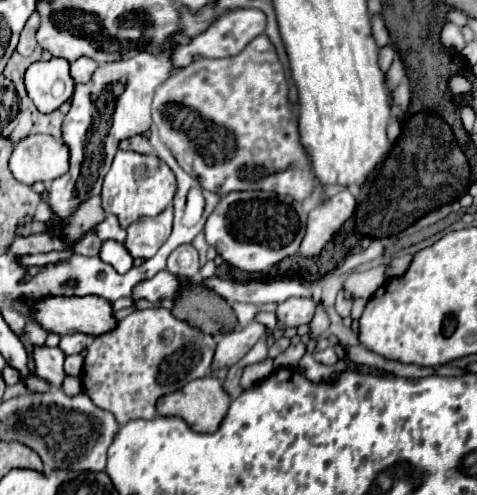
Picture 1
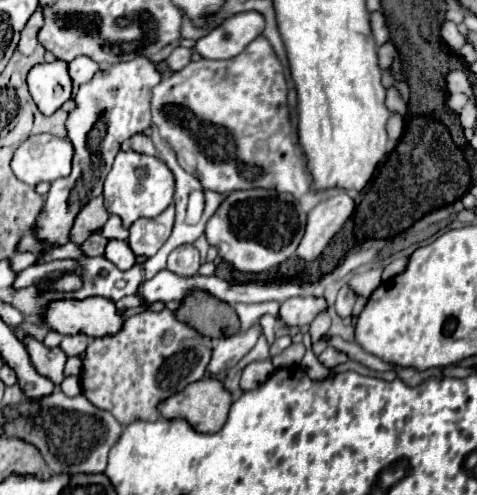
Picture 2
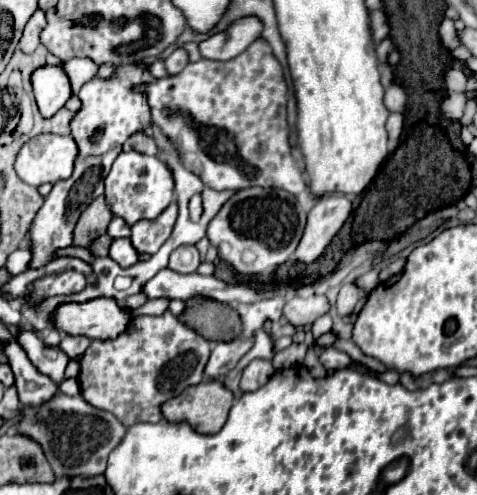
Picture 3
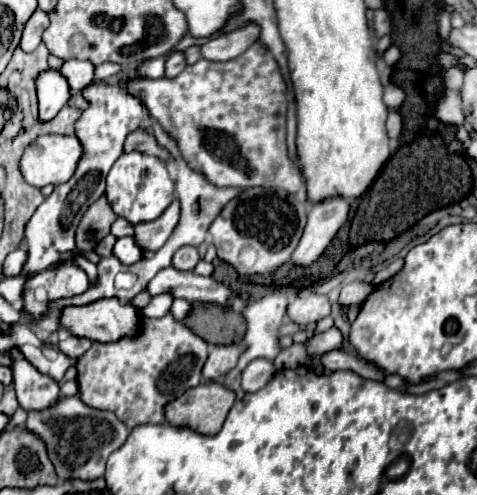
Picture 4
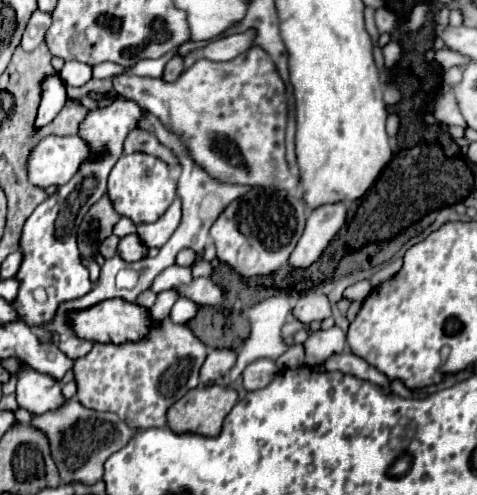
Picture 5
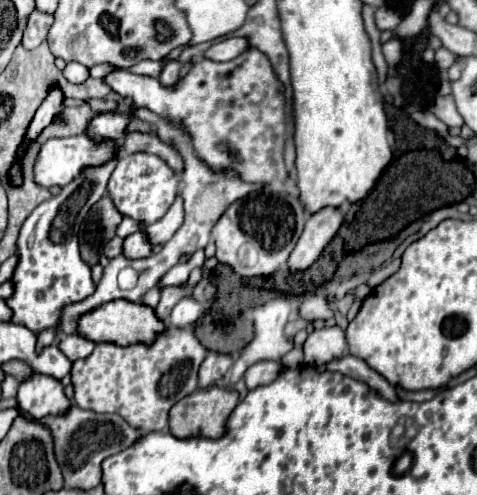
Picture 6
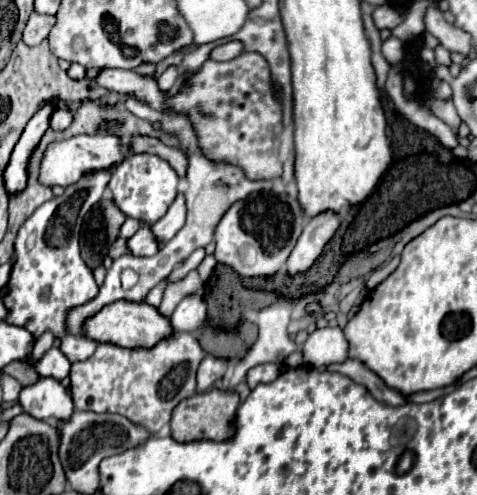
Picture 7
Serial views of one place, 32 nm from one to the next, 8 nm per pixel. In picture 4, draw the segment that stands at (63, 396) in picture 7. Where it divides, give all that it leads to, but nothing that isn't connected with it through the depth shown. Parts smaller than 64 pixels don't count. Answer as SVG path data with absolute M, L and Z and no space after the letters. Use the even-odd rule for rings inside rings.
M10 348L10 358L14 372L14 388L20 406L24 410L44 410L52 406L60 396L58 382L32 368L32 364L18 348Z

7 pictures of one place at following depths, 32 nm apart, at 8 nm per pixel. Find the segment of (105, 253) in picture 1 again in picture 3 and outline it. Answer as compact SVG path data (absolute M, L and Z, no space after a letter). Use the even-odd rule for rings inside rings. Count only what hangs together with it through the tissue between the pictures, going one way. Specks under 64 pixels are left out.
M128 238L112 240L110 250L108 250L108 256L110 256L112 260L116 260L122 268L128 268L128 266L136 264L136 260L138 260L138 252L132 248L132 244L130 244Z

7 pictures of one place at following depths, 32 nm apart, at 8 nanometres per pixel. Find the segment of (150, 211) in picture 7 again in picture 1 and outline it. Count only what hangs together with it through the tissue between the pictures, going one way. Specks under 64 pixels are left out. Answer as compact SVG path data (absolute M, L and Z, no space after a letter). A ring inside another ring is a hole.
M118 150L110 166L110 172L104 178L100 198L104 212L114 214L120 220L120 226L128 228L142 216L158 216L172 202L174 194L176 194L176 176L168 168L168 164L164 164L158 156Z

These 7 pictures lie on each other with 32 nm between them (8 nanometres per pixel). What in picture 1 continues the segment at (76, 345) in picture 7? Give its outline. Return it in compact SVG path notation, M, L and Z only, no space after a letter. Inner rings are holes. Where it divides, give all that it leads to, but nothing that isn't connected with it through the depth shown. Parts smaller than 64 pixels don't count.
M82 332L66 334L66 336L62 336L62 340L60 340L60 350L62 350L64 354L78 354L78 352L82 352L88 344L90 344L90 336L88 336L88 334L82 334Z

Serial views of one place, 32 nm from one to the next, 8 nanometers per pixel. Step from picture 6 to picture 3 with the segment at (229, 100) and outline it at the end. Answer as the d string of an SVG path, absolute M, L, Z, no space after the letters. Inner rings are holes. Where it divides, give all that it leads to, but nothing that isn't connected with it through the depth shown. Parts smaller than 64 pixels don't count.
M264 38L254 40L240 56L226 62L200 58L188 64L180 74L160 78L156 84L142 86L148 94L152 108L152 122L174 144L180 154L180 162L186 170L200 176L208 188L214 190L242 190L250 186L280 188L292 194L300 194L308 188L302 164L294 158L288 142L290 128L286 120L286 82L280 62L272 56L272 48Z

